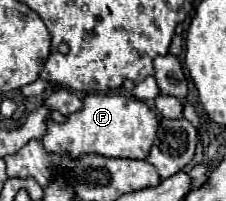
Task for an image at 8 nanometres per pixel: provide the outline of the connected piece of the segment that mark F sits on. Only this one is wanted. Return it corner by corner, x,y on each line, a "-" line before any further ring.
86,94
82,110
68,116
66,124
48,122
48,132
42,144
48,152
72,152
78,158
84,152
96,152
112,158
140,158
144,160
160,128
160,114
156,114
144,100
126,98
120,94

